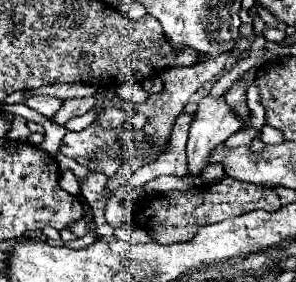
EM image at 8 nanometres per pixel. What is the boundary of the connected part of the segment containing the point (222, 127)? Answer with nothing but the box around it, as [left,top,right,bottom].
[187,96,241,176]

